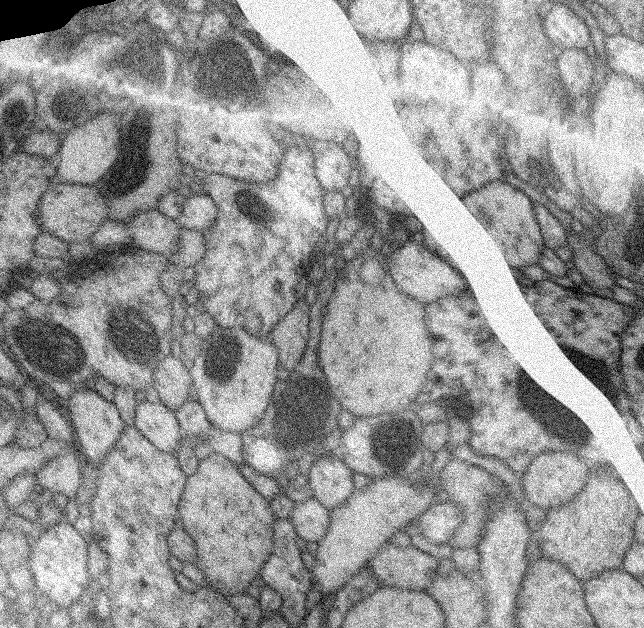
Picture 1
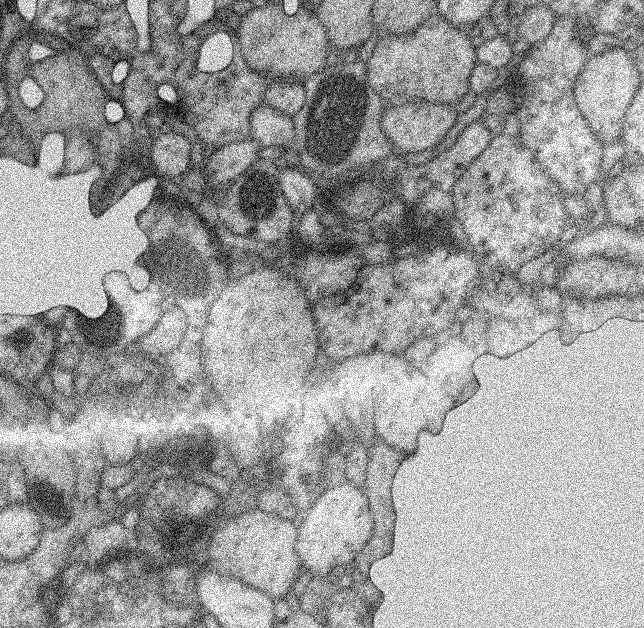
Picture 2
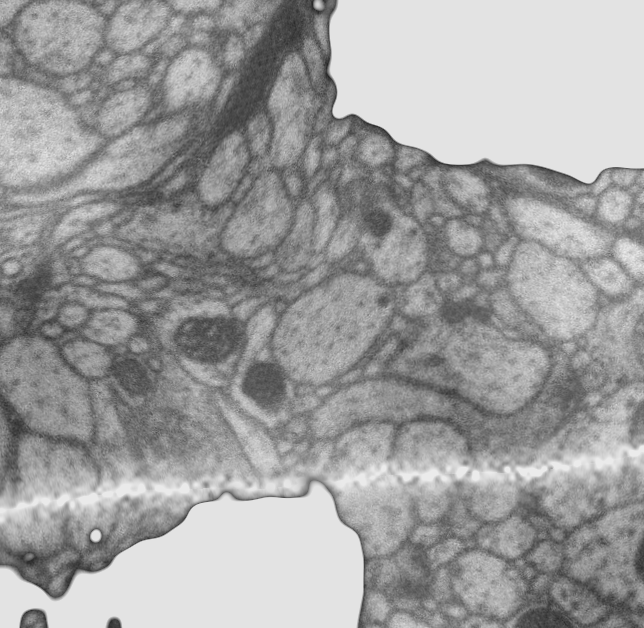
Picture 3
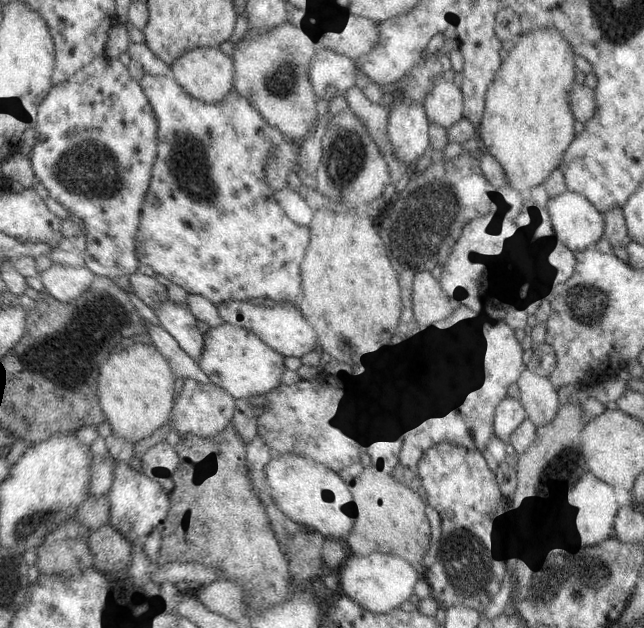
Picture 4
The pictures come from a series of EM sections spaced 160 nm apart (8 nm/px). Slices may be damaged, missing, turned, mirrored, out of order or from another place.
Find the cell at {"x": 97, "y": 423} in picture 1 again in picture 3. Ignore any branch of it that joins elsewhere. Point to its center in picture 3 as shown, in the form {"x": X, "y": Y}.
{"x": 192, "y": 79}

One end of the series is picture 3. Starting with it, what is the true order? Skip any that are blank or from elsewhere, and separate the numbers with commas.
3, 2, 4, 1

